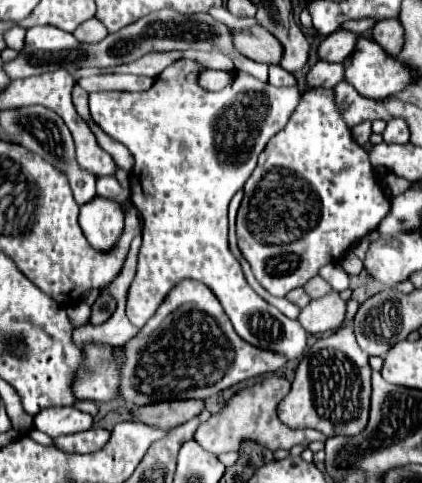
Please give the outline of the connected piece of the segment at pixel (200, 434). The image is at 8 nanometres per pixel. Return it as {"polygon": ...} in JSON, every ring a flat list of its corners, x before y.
{"polygon":[[267,377,251,387,245,387,241,391,237,391,223,407,219,413,213,413,209,417,209,421,201,423,195,431,195,441,219,455,225,451,239,451,243,441,255,441,257,445,263,445,271,451,277,449,291,449,293,445,303,445,307,447,311,441,327,441,327,435,323,435,317,429,289,429,287,425,283,425,277,417,277,403,287,395,291,383,285,377]]}

